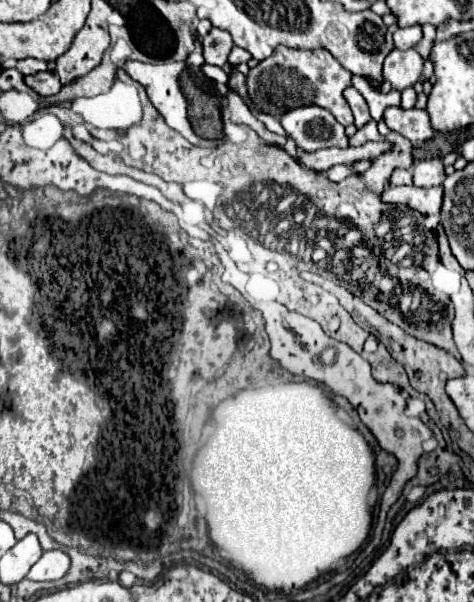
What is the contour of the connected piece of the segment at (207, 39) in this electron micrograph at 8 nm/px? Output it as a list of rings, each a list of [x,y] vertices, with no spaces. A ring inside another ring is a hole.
[[[212,28],[204,38],[202,38],[202,46],[204,46],[204,58],[208,64],[214,64],[214,66],[224,66],[228,56],[230,56],[230,50],[234,46],[232,42],[232,36],[220,28]]]

